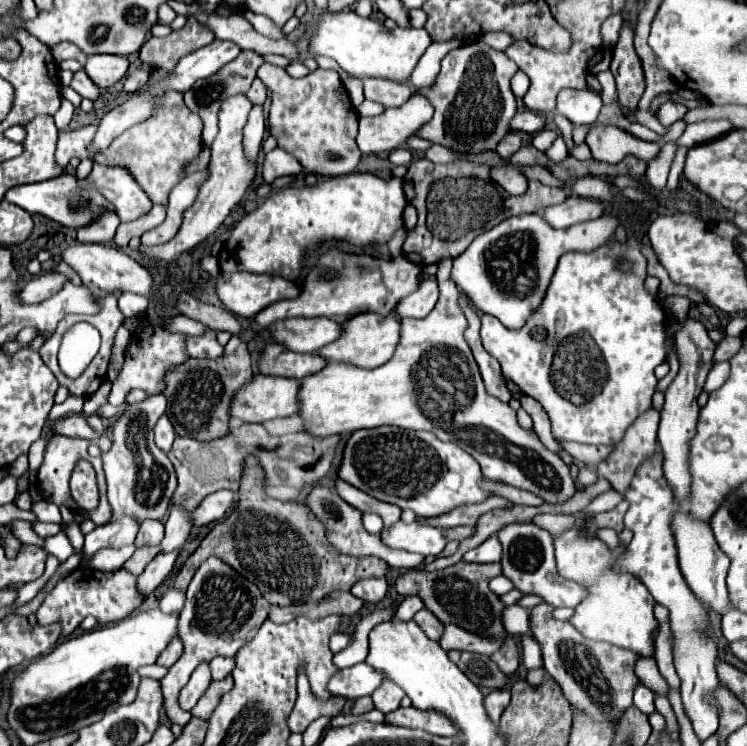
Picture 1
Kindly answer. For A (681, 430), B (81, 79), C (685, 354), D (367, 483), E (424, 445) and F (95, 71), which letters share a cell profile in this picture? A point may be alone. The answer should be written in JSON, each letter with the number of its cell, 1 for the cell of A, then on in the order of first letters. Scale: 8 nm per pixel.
{"A":1,"B":2,"C":1,"D":3,"E":3,"F":4}

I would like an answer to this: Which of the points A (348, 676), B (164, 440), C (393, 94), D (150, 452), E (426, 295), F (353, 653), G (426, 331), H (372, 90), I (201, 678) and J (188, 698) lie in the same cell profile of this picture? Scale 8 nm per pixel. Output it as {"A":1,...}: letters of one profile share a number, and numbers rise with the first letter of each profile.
{"A":1,"B":2,"C":3,"D":4,"E":5,"F":6,"G":7,"H":3,"I":8,"J":8}

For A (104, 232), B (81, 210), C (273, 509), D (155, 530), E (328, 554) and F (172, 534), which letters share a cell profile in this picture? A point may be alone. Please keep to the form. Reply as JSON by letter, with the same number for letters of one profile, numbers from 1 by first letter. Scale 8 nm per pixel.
{"A":1,"B":2,"C":3,"D":4,"E":3,"F":5}

